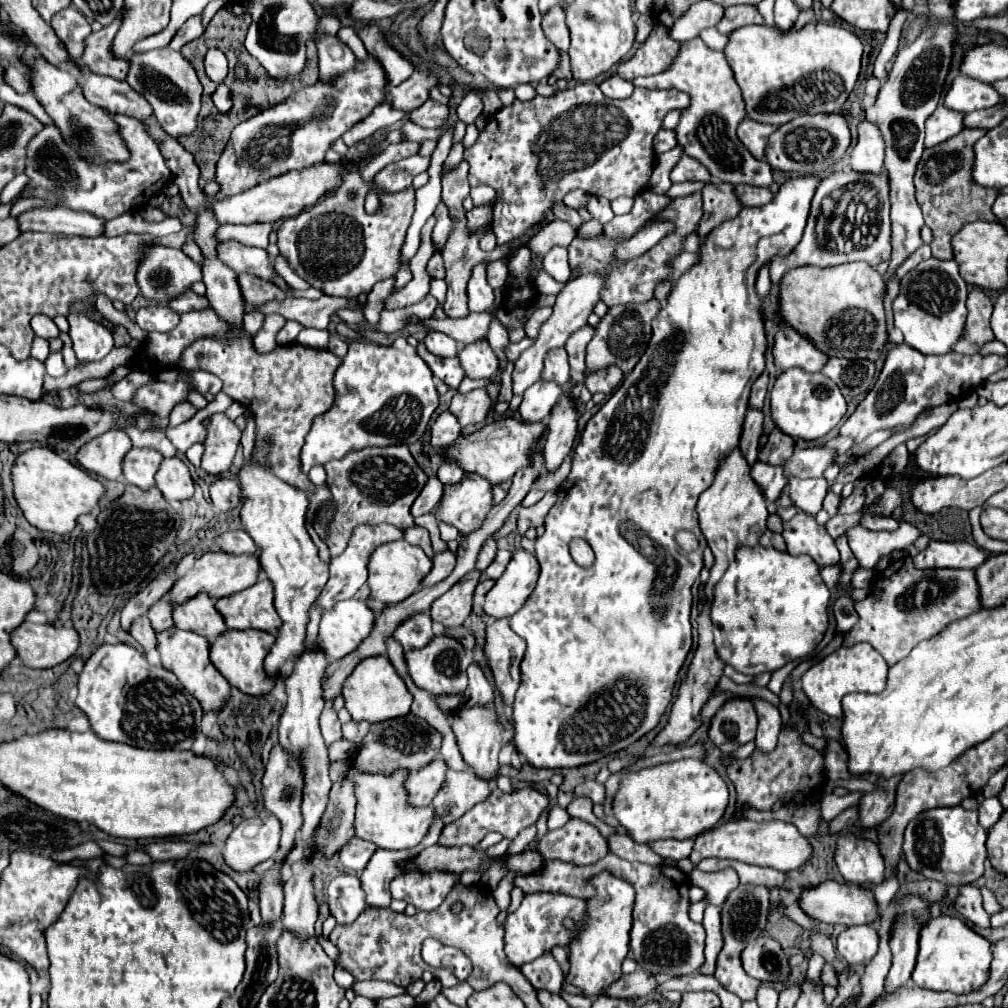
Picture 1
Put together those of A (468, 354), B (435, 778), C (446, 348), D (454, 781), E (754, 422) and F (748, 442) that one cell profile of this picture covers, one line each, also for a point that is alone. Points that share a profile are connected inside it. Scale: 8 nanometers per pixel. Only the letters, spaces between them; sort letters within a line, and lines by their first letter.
A
B
C
D
E F

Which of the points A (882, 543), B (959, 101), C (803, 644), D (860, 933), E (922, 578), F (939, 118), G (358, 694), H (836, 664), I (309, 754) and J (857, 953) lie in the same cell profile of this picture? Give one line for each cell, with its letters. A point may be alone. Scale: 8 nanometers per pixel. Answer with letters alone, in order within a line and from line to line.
A
B
C
D J
E
F
G
H
I

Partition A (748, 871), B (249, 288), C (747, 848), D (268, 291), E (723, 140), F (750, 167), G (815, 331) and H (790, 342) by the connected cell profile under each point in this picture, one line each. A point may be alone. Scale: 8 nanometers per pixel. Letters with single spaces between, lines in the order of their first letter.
A
B D
C
E F
G
H

